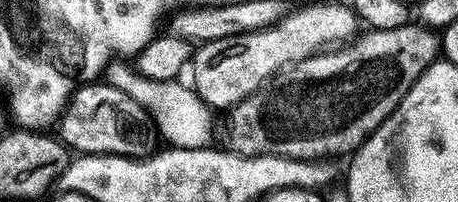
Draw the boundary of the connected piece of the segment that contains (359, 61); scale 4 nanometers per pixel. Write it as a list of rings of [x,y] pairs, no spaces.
[[[411,22],[396,30],[363,31],[339,48],[342,48],[339,52],[322,50],[294,61],[277,73],[268,86],[259,88],[229,109],[230,121],[226,124],[226,132],[230,135],[229,147],[242,156],[283,156],[289,160],[315,162],[326,158],[326,155],[342,156],[345,152],[357,152],[359,146],[394,113],[426,67],[439,59],[440,36],[433,27]]]

